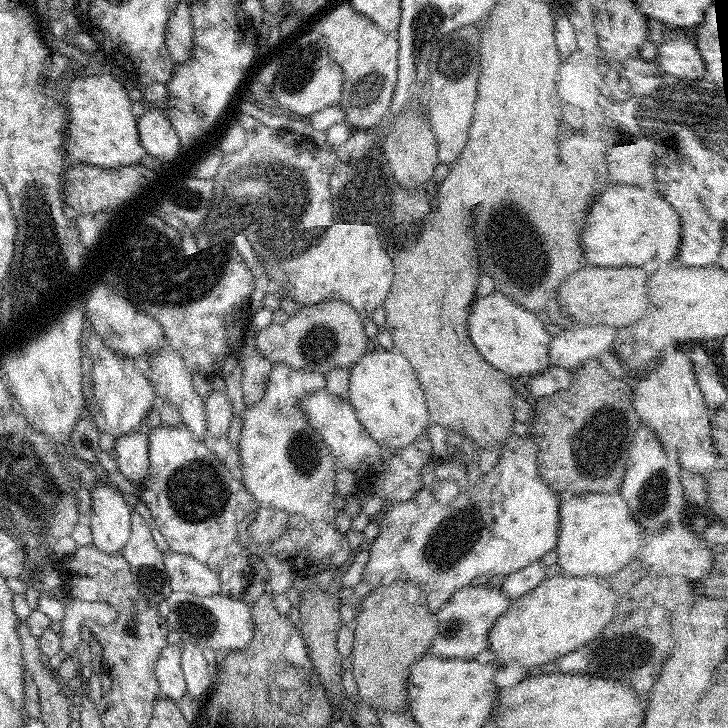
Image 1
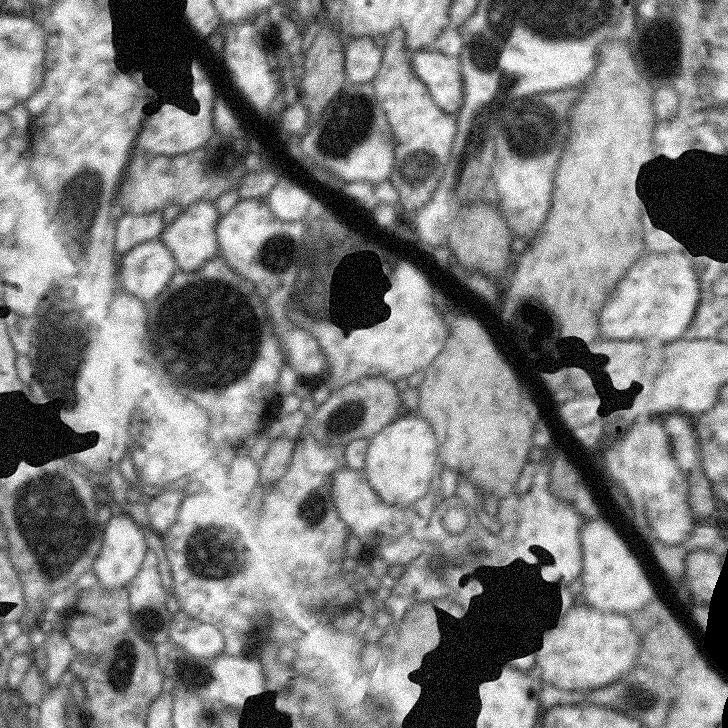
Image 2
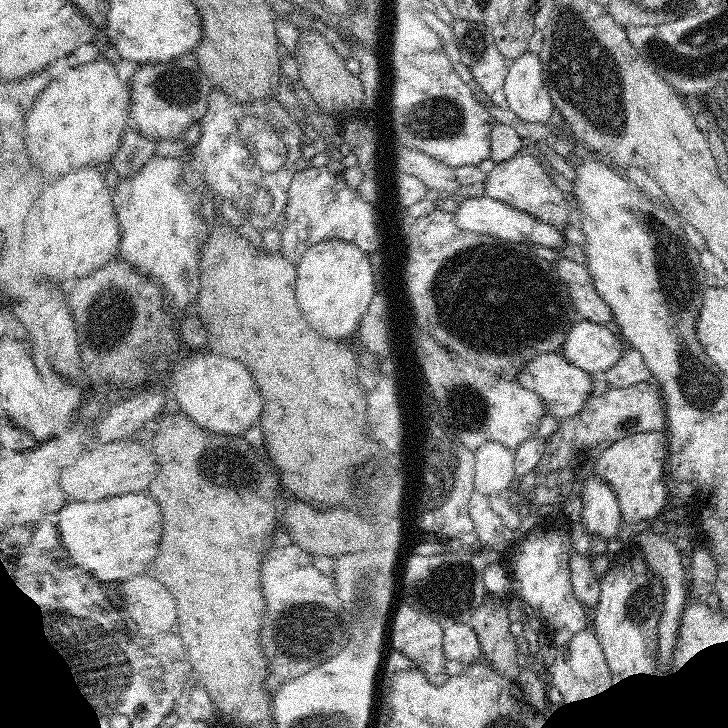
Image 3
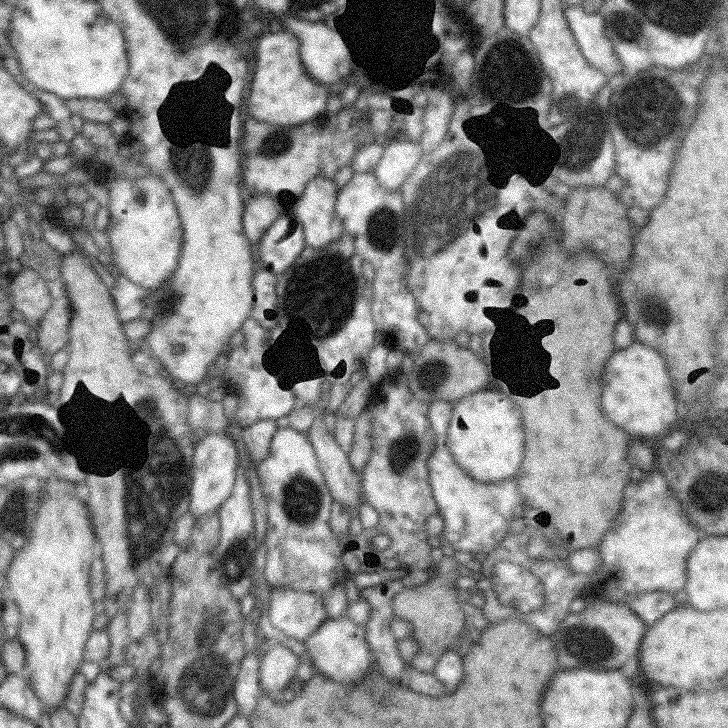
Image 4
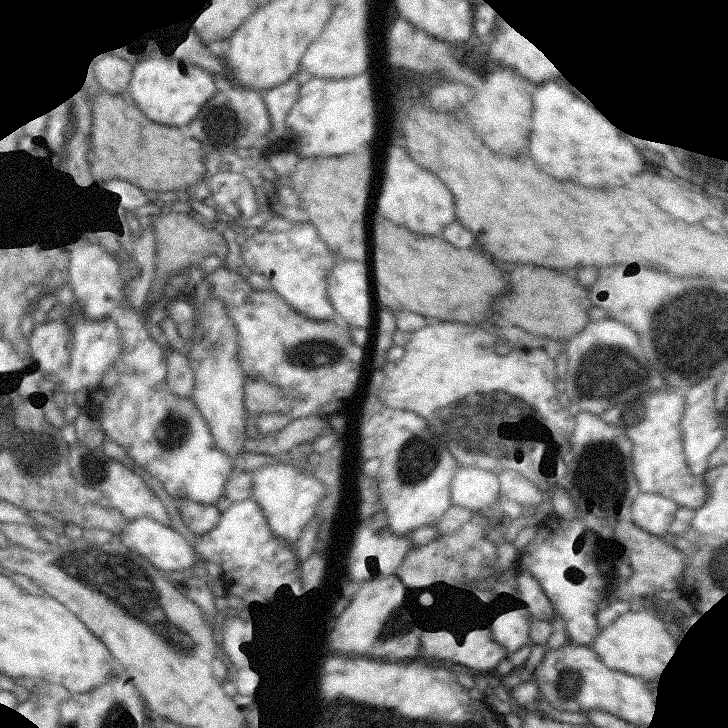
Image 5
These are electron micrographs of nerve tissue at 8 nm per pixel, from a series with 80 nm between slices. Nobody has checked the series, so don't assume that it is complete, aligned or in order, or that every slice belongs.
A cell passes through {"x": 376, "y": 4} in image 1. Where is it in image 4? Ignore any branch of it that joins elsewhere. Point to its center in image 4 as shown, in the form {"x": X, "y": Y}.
{"x": 589, "y": 31}

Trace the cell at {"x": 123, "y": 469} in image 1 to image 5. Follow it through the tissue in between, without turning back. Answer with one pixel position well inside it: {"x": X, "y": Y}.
{"x": 197, "y": 518}

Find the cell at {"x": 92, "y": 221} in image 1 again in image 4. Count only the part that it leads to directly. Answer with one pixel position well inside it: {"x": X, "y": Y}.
{"x": 262, "y": 212}

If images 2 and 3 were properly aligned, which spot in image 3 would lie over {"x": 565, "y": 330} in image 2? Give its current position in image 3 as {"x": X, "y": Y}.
{"x": 198, "y": 484}

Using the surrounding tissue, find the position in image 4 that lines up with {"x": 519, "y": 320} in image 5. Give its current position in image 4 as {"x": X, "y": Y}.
{"x": 571, "y": 244}

